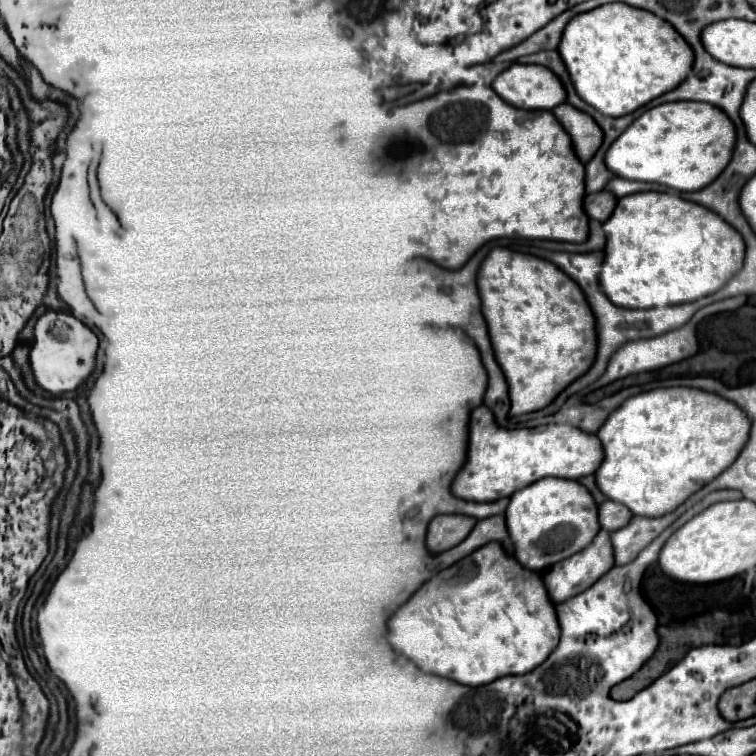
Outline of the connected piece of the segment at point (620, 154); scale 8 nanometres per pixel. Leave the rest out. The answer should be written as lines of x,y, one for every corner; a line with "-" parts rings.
674,101
674,103
662,103
648,111
644,111
608,149
606,153
606,167
624,179
632,181
648,181
648,183
660,183
666,187
672,187
676,191
696,191
712,183
724,167
732,159
732,151
736,145
736,127
730,121
730,117
716,109
710,103
702,101

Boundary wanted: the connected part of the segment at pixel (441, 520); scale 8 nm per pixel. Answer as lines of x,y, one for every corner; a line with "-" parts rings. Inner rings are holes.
438,515
428,525
426,545
432,553
440,553
456,547
468,537
468,531
476,525
476,517
468,515

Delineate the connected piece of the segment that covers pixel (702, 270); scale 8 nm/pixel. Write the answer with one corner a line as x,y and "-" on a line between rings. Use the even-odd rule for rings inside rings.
658,191
634,193
618,199
616,211
604,223
604,231
608,235
608,243
606,259
600,267
600,287
614,305
628,309
678,305
712,295
742,269
746,253
742,235
718,213
712,213
698,203

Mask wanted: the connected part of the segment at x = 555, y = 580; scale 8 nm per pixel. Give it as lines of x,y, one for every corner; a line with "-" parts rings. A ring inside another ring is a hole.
600,531
596,535
596,539
580,553
552,565
546,573
544,573
544,583
546,589
552,597
554,603
562,603
564,599
570,599
574,595
578,595
580,591
586,591
588,587
592,587
604,573
608,573
614,567
614,551
612,551
612,541
610,541
610,533
608,531

